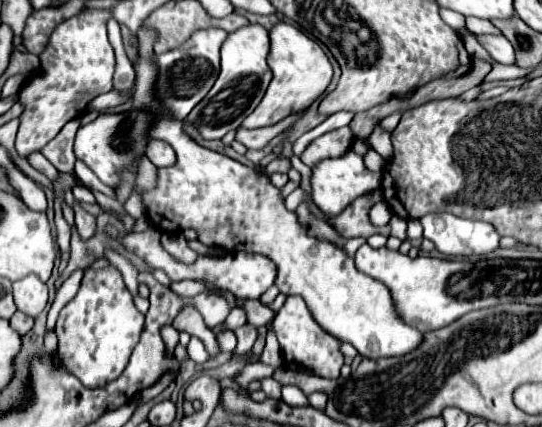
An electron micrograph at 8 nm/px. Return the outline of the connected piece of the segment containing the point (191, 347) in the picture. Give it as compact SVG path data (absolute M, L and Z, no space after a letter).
M190 337L188 345L186 345L186 351L188 351L190 359L194 359L196 363L208 361L208 351L204 349L204 343L200 343L200 339L196 339L196 337Z

